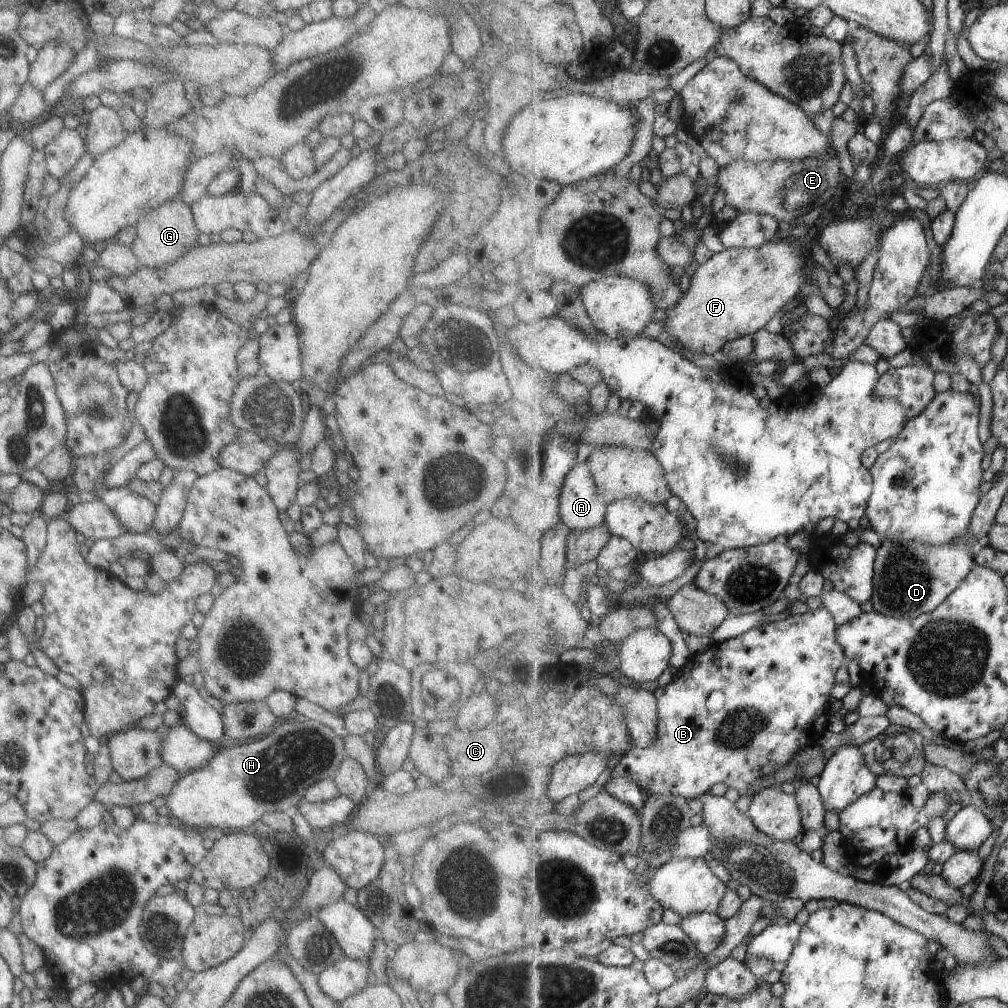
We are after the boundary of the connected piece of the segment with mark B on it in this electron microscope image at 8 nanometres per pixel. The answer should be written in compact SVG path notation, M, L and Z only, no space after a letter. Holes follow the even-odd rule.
M817 608L816 610L808 610L801 615L789 615L781 621L773 621L761 626L757 626L748 632L745 632L738 638L723 642L721 644L712 642L711 645L701 652L693 655L689 663L680 671L679 676L667 684L665 688L658 687L654 692L658 699L658 732L657 742L648 748L639 748L639 746L632 746L631 750L627 752L620 760L614 763L612 769L612 776L618 778L629 778L633 780L638 786L643 788L648 794L671 794L683 796L687 799L700 798L703 794L711 791L713 786L723 783L728 788L735 789L739 796L753 796L751 795L751 784L757 778L765 778L781 768L785 768L791 760L794 760L799 754L799 750L803 748L817 745L819 738L825 734L830 726L830 719L833 713L831 712L831 690L837 684L837 672L839 668L847 661L845 650L837 640L838 625L835 621L834 615L826 608ZM713 692L723 692L726 698L724 706L711 712L707 710L705 702Z

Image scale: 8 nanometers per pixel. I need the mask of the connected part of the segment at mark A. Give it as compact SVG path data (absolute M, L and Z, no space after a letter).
M586 459L565 480L560 499L561 518L571 531L589 530L606 523L608 505L599 495L592 467Z

